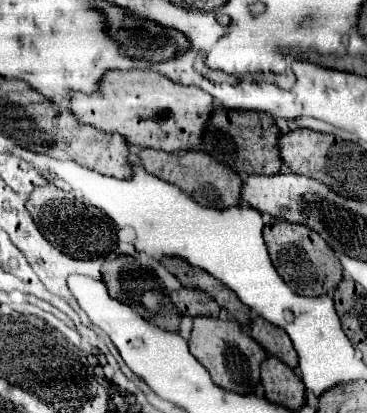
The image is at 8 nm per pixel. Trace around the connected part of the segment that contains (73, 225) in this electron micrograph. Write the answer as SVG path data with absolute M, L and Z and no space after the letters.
M53 183L35 187L29 201L27 211L31 213L35 225L43 233L43 237L57 247L59 251L75 257L75 259L109 259L109 253L115 251L115 225L93 205L77 201L71 193L55 187Z

